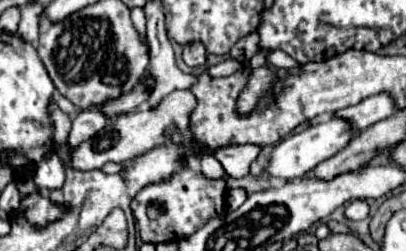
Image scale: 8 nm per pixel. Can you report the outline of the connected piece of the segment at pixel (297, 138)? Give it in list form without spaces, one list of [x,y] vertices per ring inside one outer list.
[[[332,117],[326,123],[320,123],[316,127],[308,127],[300,133],[288,135],[286,139],[282,139],[278,145],[274,145],[272,155],[266,163],[266,171],[272,177],[280,177],[280,179],[302,179],[306,177],[310,171],[314,171],[314,167],[326,159],[330,159],[332,155],[336,155],[340,149],[344,149],[350,139],[352,139],[352,129],[346,121]]]

